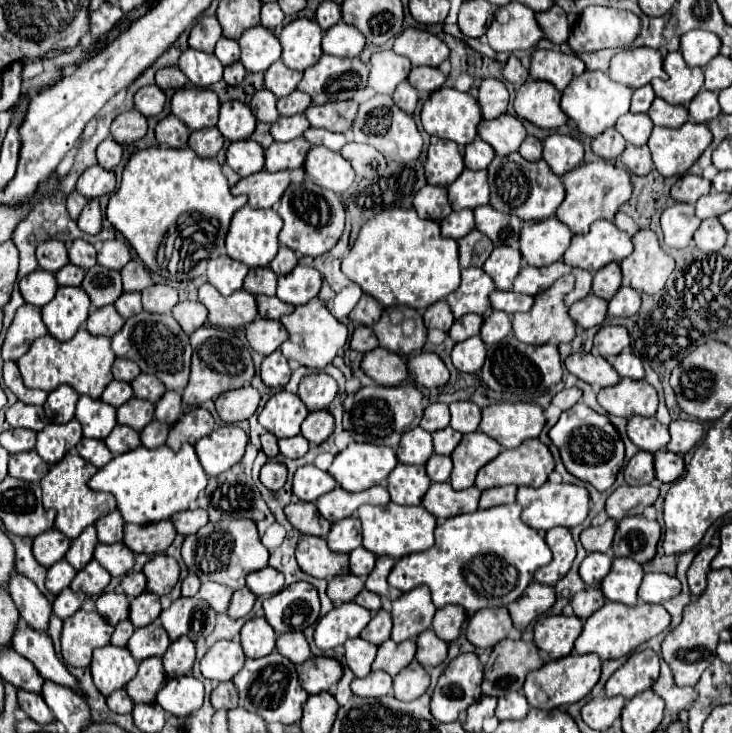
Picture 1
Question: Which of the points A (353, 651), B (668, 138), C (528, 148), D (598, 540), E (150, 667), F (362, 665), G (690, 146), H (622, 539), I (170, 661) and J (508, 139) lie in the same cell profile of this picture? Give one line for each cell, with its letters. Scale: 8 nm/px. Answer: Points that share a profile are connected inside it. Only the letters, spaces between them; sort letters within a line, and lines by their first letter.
A F
B G
C
D
E
H
I
J

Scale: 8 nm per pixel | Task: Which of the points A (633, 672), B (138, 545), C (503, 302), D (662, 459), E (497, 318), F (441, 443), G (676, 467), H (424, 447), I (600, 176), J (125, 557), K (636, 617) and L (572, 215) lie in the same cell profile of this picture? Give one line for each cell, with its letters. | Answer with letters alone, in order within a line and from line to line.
A
B
C
D G
E
F
H
I L
J
K

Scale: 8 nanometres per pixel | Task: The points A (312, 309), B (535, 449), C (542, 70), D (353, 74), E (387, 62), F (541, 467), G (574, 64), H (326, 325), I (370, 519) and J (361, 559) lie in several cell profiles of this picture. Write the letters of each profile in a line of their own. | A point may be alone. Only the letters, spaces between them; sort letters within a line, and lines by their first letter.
A H
B F
C G
D
E
I
J

